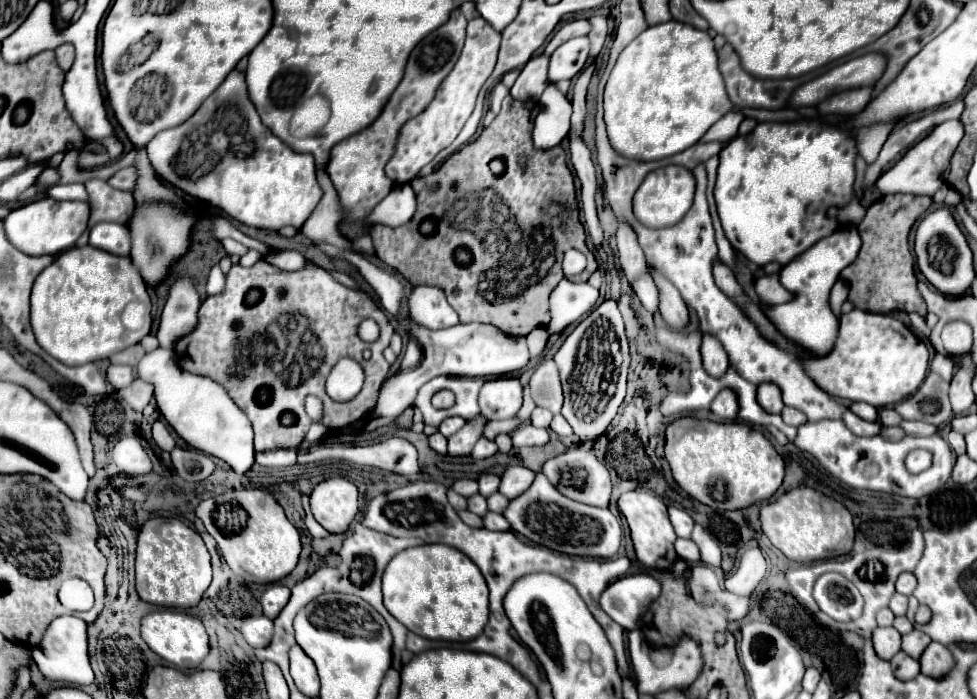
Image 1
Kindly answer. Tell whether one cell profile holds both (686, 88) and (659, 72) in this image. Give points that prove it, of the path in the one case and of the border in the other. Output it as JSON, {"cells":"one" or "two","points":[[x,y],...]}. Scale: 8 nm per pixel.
{"cells":"one","points":[[675,82]]}

